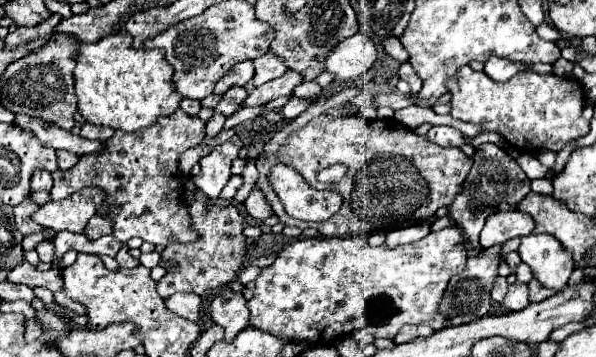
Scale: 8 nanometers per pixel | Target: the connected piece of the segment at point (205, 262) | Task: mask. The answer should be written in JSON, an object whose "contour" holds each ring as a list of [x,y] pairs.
{"contour":[[[196,190],[196,196],[194,196],[194,204],[188,206],[188,212],[190,212],[190,224],[192,224],[192,230],[198,234],[198,240],[190,242],[190,244],[182,244],[178,240],[172,240],[164,250],[162,250],[162,260],[168,260],[168,262],[174,262],[176,266],[170,266],[166,268],[166,276],[158,282],[158,294],[162,298],[168,298],[176,292],[194,292],[194,294],[204,294],[204,292],[210,292],[210,290],[216,290],[220,286],[226,286],[230,284],[234,278],[238,278],[244,262],[246,262],[246,236],[242,234],[244,230],[244,218],[238,210],[238,206],[230,204],[230,206],[218,206],[214,204],[202,190]]]}

